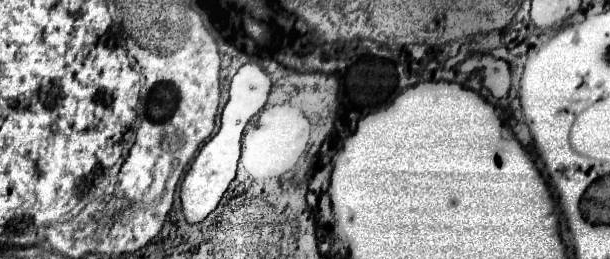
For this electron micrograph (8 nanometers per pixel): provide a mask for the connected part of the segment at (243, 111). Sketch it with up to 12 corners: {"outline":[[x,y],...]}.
{"outline":[[257,60],[233,76],[221,128],[181,184],[191,224],[235,178],[247,122],[273,82]]}

